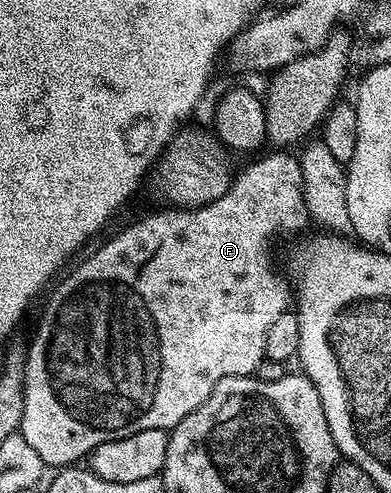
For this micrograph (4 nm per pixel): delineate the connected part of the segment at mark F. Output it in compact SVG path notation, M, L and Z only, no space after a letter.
M270 150L267 156L259 155L242 173L235 175L230 188L223 196L199 208L163 207L163 212L150 212L139 218L135 224L127 226L123 232L106 240L87 260L82 260L57 281L58 289L50 296L42 321L34 332L34 341L26 348L26 369L24 370L24 410L20 434L36 454L40 454L43 465L61 470L67 466L85 461L91 452L104 442L116 438L128 438L140 434L140 430L172 429L192 410L196 410L212 394L216 382L233 376L253 376L260 362L266 359L268 329L280 314L288 311L292 304L292 284L274 269L274 239L289 232L302 232L311 223L304 202L300 162L290 150Z

